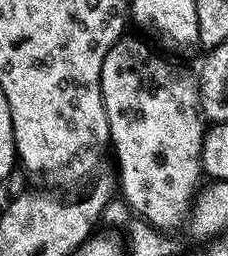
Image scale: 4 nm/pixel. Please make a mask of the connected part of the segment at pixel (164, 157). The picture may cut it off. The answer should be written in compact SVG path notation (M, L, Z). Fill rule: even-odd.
M125 35L119 41L114 43L114 47L110 47L110 51L106 51L106 59L102 63L102 79L100 80L100 90L102 91L102 99L106 107L106 115L108 116L108 136L110 138L111 148L116 148L116 157L120 160L120 177L118 176L118 189L122 194L124 192L124 201L132 208L133 214L139 215L156 229L161 231L175 230L175 225L183 226L186 218L191 210L193 200L201 188L202 170L200 167L200 152L202 151L202 143L206 132L206 118L200 111L200 82L197 74L192 73L184 65L179 65L176 61L167 61L164 57L159 57L150 46L144 41L139 41L136 37Z

